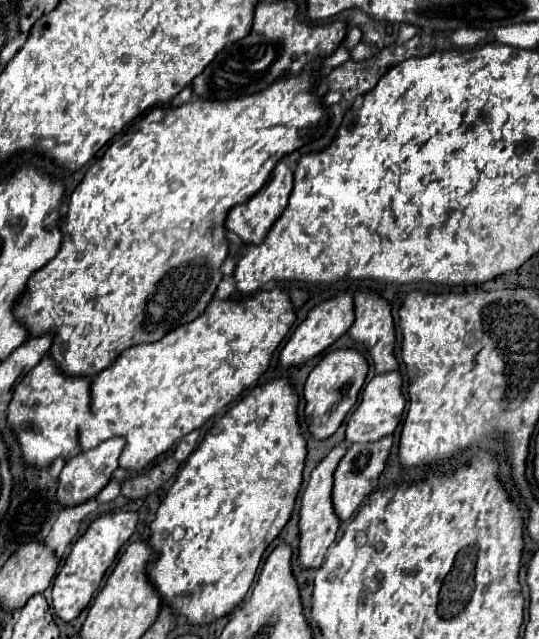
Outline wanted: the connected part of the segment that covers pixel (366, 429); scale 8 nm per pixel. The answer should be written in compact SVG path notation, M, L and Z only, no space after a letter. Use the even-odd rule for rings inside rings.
M386 372L386 374L376 374L368 386L362 392L362 402L356 408L356 412L350 416L346 424L346 440L354 442L376 442L396 430L400 424L402 412L404 412L406 398L402 394L402 376L400 372Z

